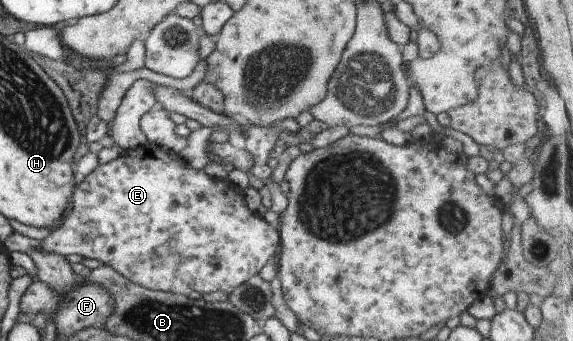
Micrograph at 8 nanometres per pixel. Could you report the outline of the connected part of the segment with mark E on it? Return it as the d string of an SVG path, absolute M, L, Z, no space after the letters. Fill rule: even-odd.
M146 142L143 146L132 148L124 151L120 156L116 157L105 164L98 164L94 171L90 171L80 183L74 184L71 191L72 207L66 219L62 221L62 225L58 229L51 231L51 234L42 239L38 243L38 249L42 253L56 253L56 255L80 255L80 257L88 259L96 259L102 261L110 268L114 268L118 273L122 274L126 279L132 281L136 285L148 288L150 290L158 290L161 292L170 292L187 296L188 293L212 293L212 291L222 291L222 293L230 293L232 289L236 289L238 285L246 283L250 277L256 275L263 265L269 263L272 255L277 252L278 232L268 225L264 218L256 217L250 213L250 209L246 207L242 192L238 188L230 185L226 181L210 178L204 174L202 170L197 171L188 167L188 164L171 152L160 149L160 146Z

